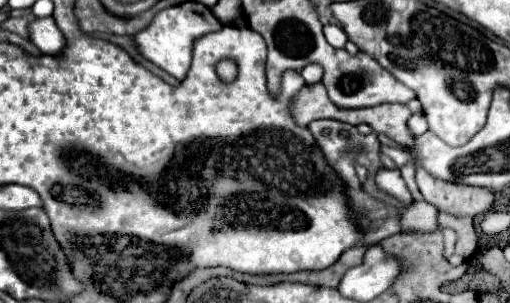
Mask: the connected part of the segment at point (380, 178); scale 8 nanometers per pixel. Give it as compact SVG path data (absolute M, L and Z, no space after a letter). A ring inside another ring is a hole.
M377 169L375 185L379 191L395 197L403 207L413 205L413 197L411 197L411 193L409 193L409 189L407 189L407 185L401 179L401 173L397 169Z

